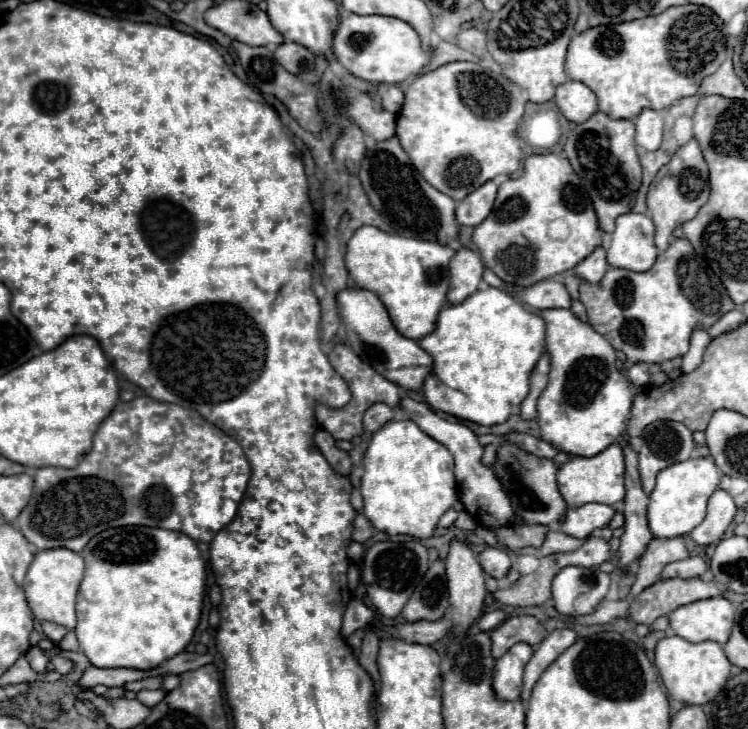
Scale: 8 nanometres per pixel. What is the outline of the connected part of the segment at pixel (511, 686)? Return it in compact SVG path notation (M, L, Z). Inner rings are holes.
M514 644L494 668L494 692L500 700L518 700L522 692L524 666L532 658L530 644Z

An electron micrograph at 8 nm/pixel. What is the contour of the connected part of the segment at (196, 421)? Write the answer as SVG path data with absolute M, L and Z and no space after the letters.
M138 396L130 402L120 402L112 410L94 434L92 450L76 468L36 470L34 494L16 524L24 538L38 550L62 546L80 552L90 538L112 526L156 526L182 532L198 542L210 542L234 518L248 478L250 464L244 450L220 428L206 422L192 408Z

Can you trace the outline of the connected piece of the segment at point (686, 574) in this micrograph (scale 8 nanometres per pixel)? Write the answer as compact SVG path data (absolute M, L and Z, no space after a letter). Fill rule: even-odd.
M688 556L684 560L672 562L664 568L662 578L698 578L708 570L708 562L702 556Z

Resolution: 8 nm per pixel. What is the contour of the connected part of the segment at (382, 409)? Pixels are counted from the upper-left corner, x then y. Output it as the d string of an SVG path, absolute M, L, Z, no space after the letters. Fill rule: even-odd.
M376 402L372 404L366 412L364 412L364 430L368 434L376 432L378 428L382 428L382 424L390 422L394 418L394 410L388 406L388 404L382 404L382 402Z

